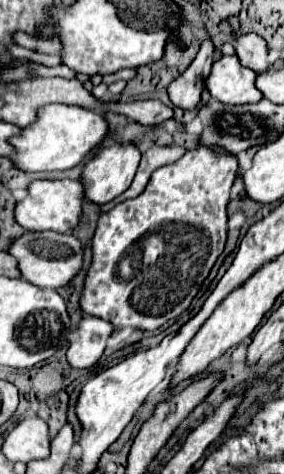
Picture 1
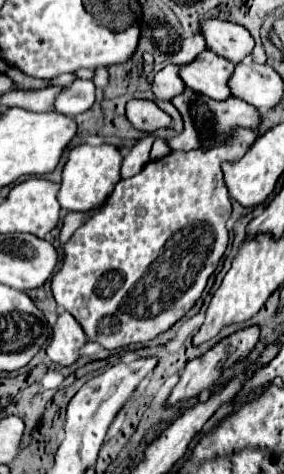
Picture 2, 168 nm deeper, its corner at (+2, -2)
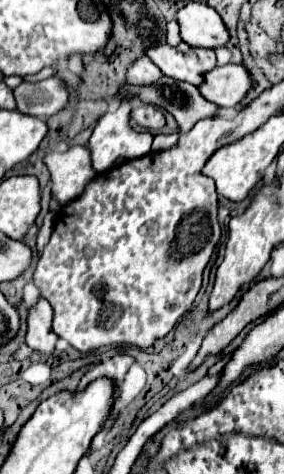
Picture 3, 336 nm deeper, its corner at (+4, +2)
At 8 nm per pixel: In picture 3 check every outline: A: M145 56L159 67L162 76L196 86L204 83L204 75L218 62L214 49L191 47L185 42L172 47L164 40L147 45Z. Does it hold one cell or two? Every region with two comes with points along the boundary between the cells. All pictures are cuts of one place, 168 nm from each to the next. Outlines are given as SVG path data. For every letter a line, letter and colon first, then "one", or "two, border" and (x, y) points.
A: one

